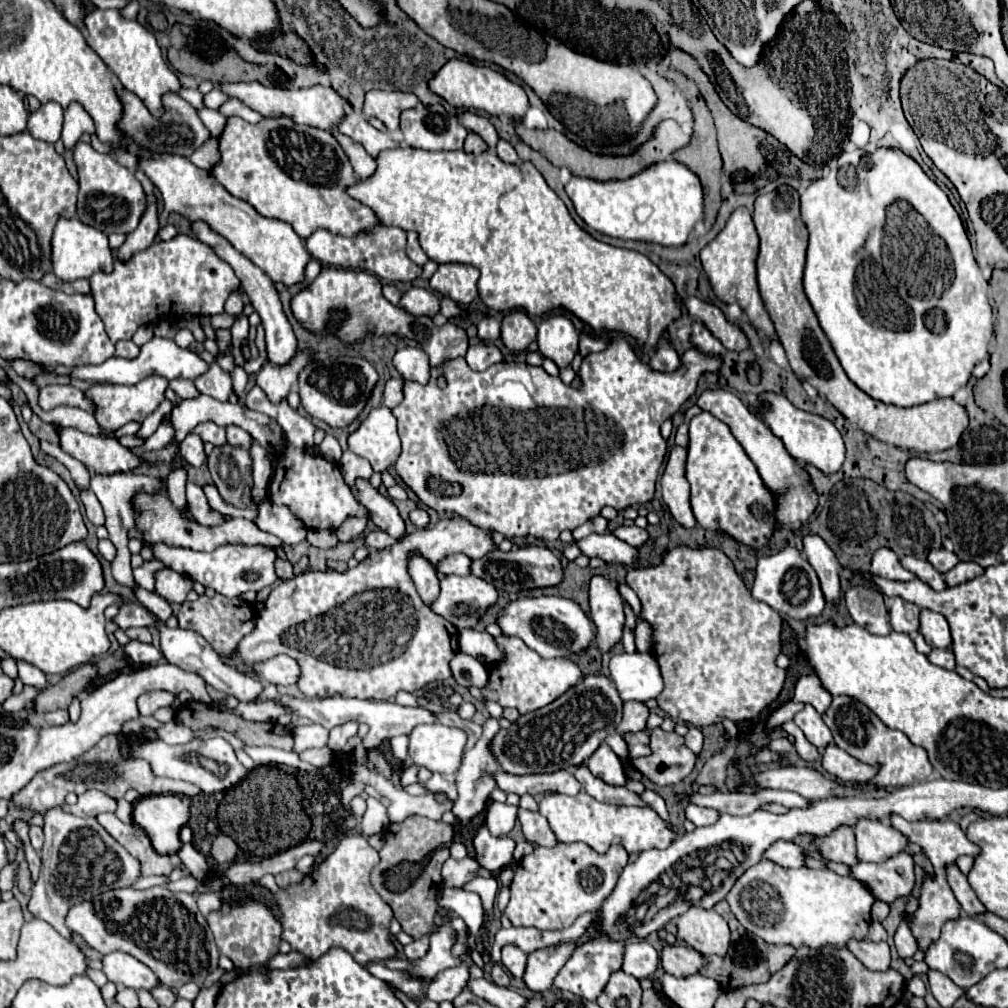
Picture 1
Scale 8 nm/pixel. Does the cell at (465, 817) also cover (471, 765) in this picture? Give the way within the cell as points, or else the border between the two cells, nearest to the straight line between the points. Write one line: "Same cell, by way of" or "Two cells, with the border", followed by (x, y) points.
Same cell, by way of (465, 791)

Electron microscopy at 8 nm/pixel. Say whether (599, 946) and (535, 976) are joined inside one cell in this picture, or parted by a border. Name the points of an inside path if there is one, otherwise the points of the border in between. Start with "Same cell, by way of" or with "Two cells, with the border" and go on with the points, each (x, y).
Two cells, with the border (551, 990), (551, 984), (553, 984), (555, 976), (563, 967), (563, 964), (566, 964), (571, 952), (574, 952), (577, 946)

